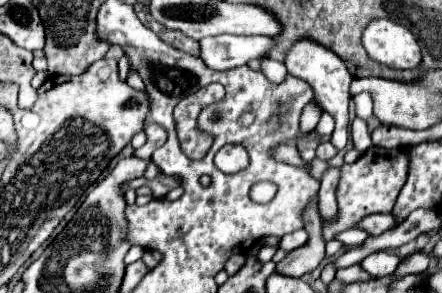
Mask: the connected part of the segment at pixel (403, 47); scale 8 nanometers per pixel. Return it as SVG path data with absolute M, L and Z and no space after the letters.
M376 19L366 27L364 49L370 59L396 69L414 69L422 61L412 31L390 19Z

